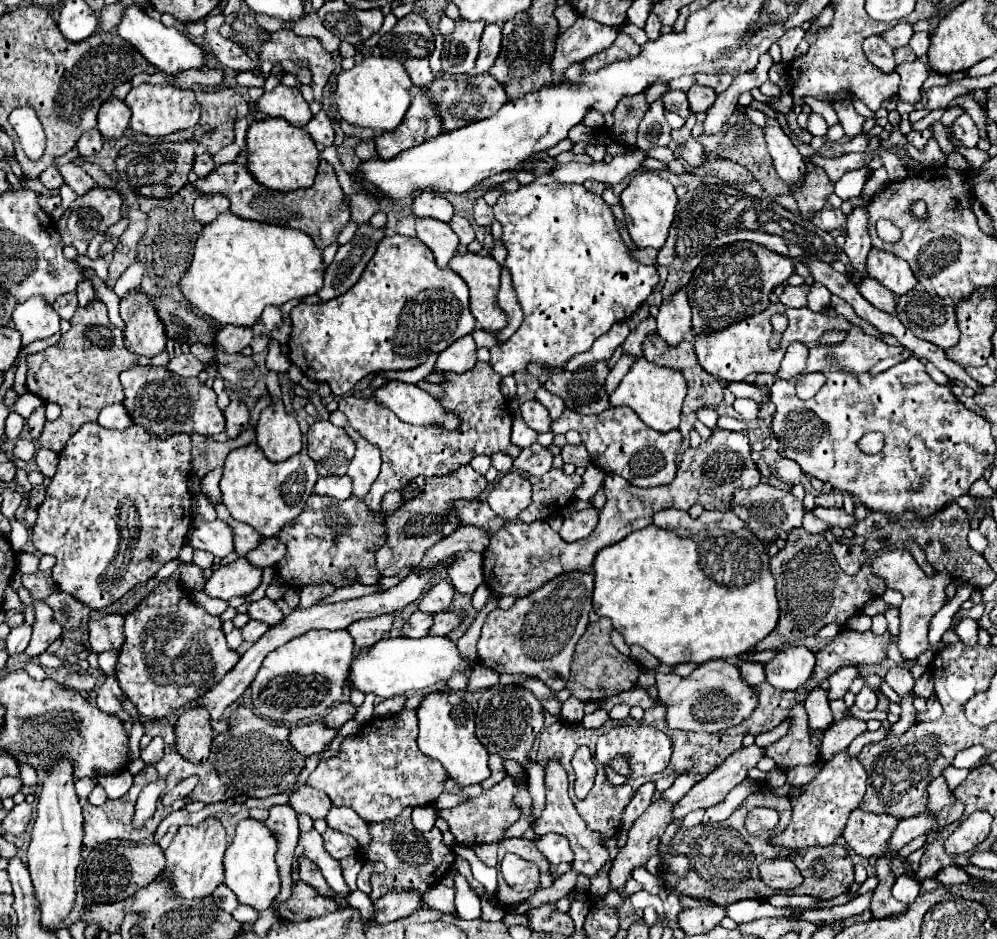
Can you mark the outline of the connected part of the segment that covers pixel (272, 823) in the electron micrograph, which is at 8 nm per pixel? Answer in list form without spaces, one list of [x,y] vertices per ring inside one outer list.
[[[287,804],[283,806],[273,806],[269,812],[269,818],[265,820],[265,826],[271,830],[271,834],[277,838],[277,868],[281,874],[281,892],[273,904],[273,908],[277,908],[277,904],[281,900],[289,898],[291,892],[291,864],[293,864],[293,852],[299,840],[300,829],[297,826],[297,812],[291,810]]]

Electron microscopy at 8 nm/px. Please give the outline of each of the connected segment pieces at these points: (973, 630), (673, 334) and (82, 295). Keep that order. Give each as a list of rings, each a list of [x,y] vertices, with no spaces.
[[[963,618],[955,624],[955,634],[967,644],[967,646],[975,646],[977,644],[977,630],[979,630],[979,624],[977,620],[971,620],[971,618]]]
[[[685,290],[671,294],[659,306],[657,314],[657,334],[669,344],[677,346],[691,332],[691,306],[687,302]]]
[[[83,280],[81,284],[77,284],[75,294],[77,294],[77,298],[79,298],[79,306],[87,306],[87,304],[95,298],[95,294],[93,294],[93,286],[91,286],[89,280]]]

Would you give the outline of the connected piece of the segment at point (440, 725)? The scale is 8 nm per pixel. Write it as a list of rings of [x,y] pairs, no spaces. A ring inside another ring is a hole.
[[[443,690],[427,694],[417,708],[417,720],[419,720],[419,734],[417,734],[419,750],[429,758],[439,760],[447,770],[447,774],[461,788],[481,784],[485,778],[489,778],[489,766],[487,766],[489,754],[475,736],[473,708],[463,698],[461,692]]]

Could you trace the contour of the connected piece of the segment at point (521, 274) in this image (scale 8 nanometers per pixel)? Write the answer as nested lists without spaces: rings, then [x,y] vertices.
[[[539,176],[517,192],[505,192],[493,206],[493,212],[503,226],[501,240],[507,248],[503,268],[511,274],[517,302],[523,310],[519,330],[505,344],[489,350],[489,366],[499,376],[525,372],[527,362],[559,368],[575,354],[587,352],[615,322],[627,320],[659,284],[655,266],[645,266],[631,258],[629,248],[617,232],[611,208],[601,196],[587,192],[581,184],[563,184],[553,176]]]

